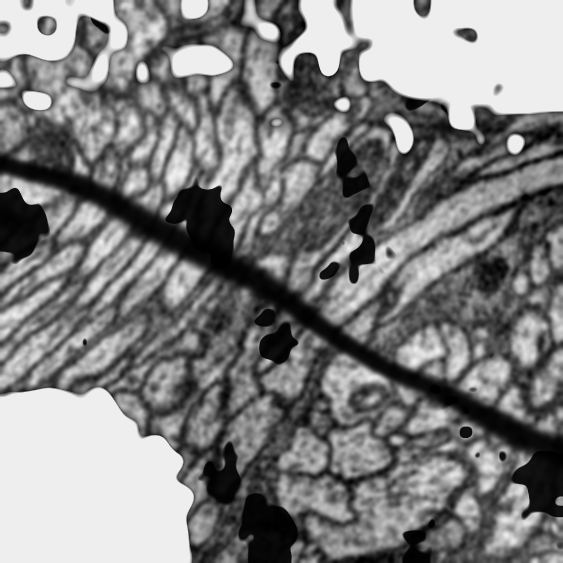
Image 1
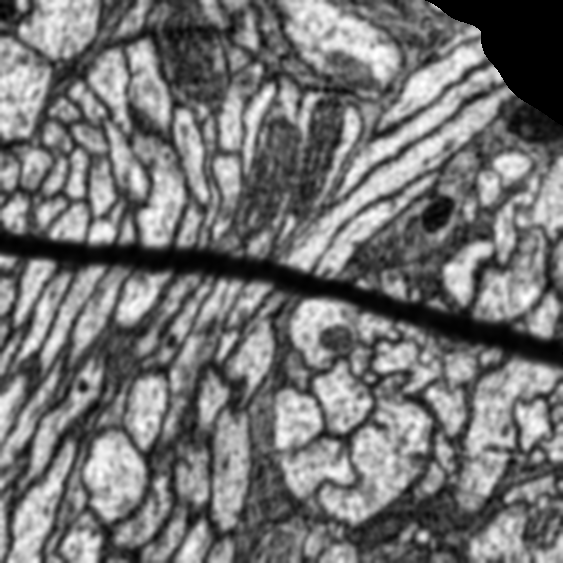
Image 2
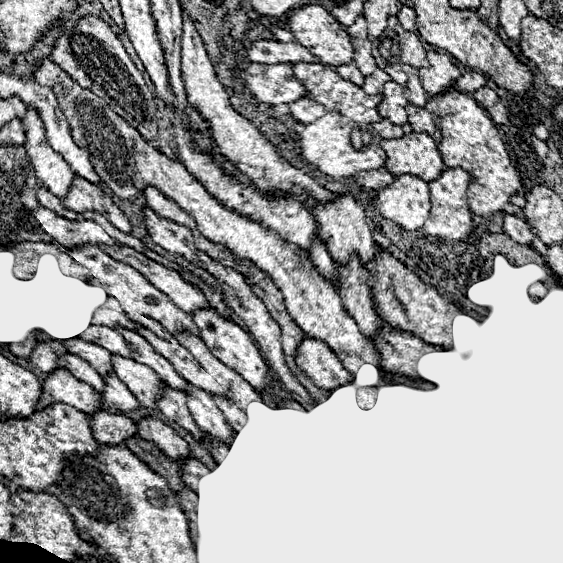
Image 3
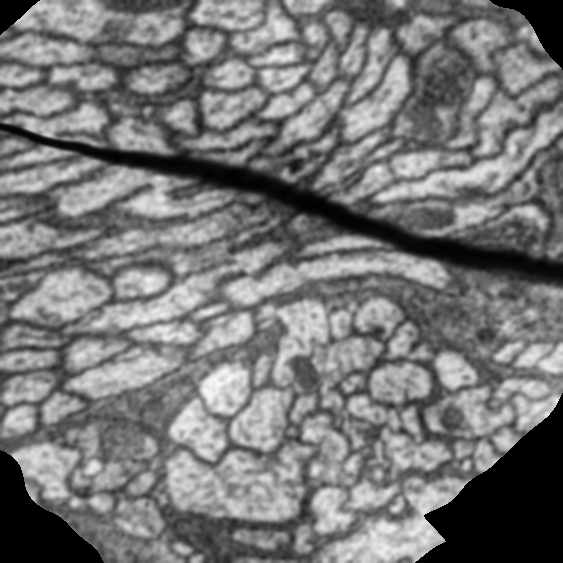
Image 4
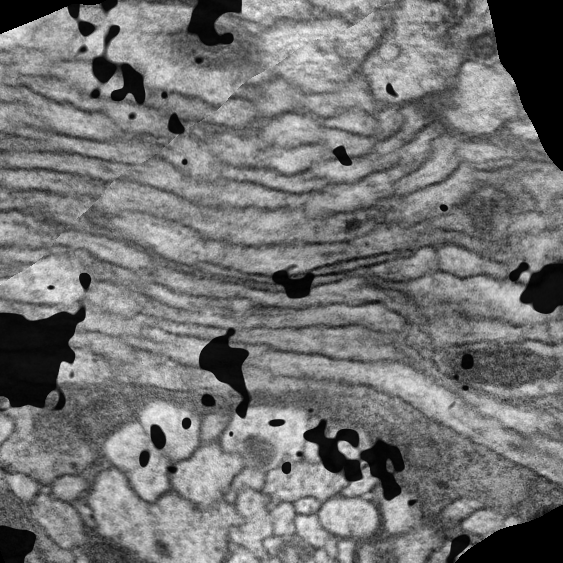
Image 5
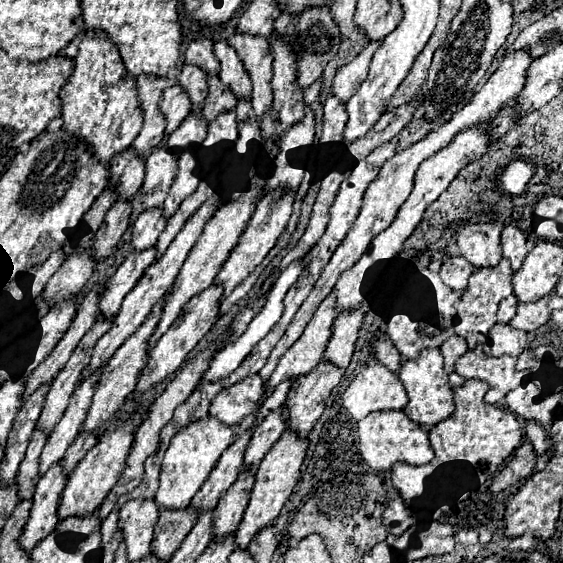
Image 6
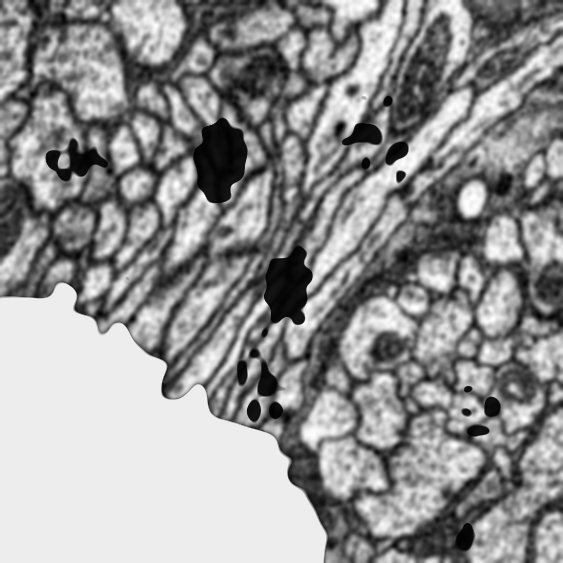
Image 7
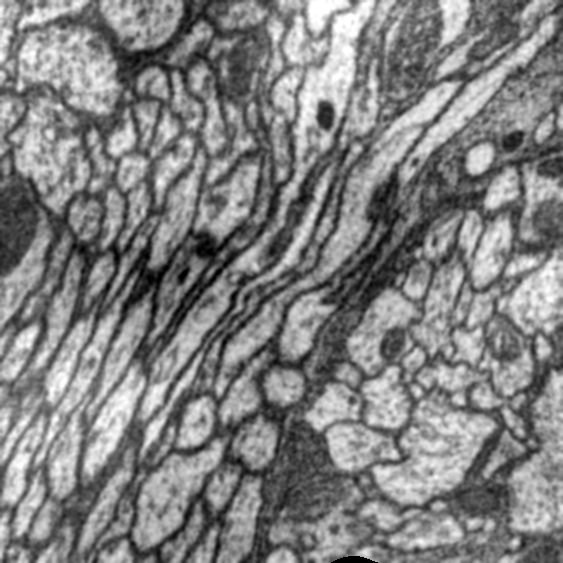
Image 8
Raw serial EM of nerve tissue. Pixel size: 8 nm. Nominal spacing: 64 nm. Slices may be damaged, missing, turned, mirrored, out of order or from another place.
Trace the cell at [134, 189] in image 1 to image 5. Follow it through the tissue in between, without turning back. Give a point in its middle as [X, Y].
[296, 129]

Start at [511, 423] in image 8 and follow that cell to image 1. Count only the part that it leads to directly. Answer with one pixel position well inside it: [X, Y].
[468, 511]

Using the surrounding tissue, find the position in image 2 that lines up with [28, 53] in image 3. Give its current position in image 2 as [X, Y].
[302, 49]

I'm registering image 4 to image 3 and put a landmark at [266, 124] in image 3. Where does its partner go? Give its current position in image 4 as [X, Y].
[345, 290]

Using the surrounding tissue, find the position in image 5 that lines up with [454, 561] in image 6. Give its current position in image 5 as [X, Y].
[54, 557]

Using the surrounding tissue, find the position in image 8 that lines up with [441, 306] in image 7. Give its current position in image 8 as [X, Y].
[441, 276]

